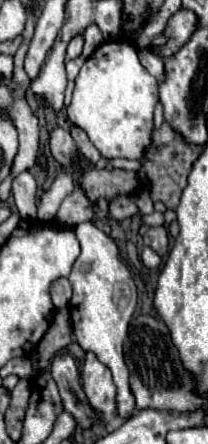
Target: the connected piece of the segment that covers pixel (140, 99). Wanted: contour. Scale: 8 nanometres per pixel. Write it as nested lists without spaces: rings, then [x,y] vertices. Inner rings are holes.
[[[120,37],[102,43],[80,67],[74,97],[68,105],[68,119],[86,131],[104,159],[140,159],[144,147],[150,143],[156,103],[158,81],[142,67],[138,47]]]

